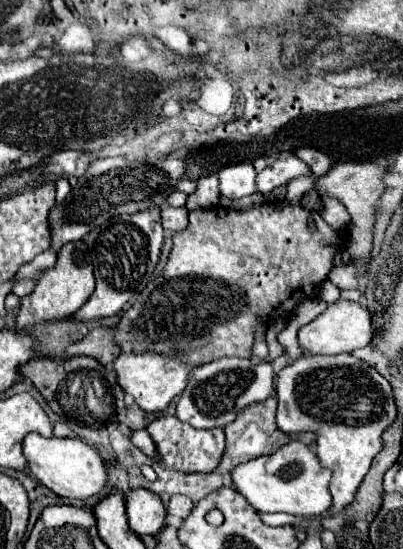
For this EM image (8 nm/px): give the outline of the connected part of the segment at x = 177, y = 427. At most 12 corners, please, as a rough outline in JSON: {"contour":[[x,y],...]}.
{"contour":[[176,416],[146,430],[164,464],[214,472],[224,454],[222,428],[196,430]]}

